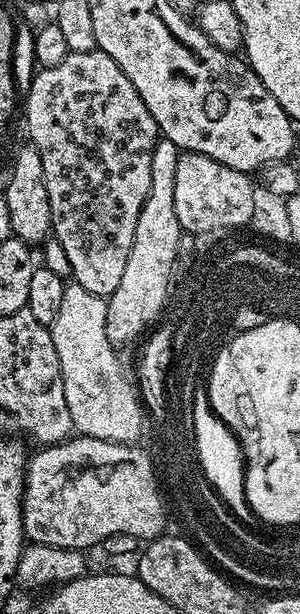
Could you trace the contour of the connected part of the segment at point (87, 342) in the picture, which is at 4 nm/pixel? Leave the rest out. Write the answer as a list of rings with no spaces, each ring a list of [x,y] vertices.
[[[67,281],[60,312],[49,326],[50,335],[56,344],[56,356],[60,356],[64,400],[68,400],[74,430],[87,438],[134,444],[142,434],[144,406],[139,398],[131,398],[128,374],[122,371],[119,355],[108,340],[106,304],[107,299],[80,288],[78,282]]]

